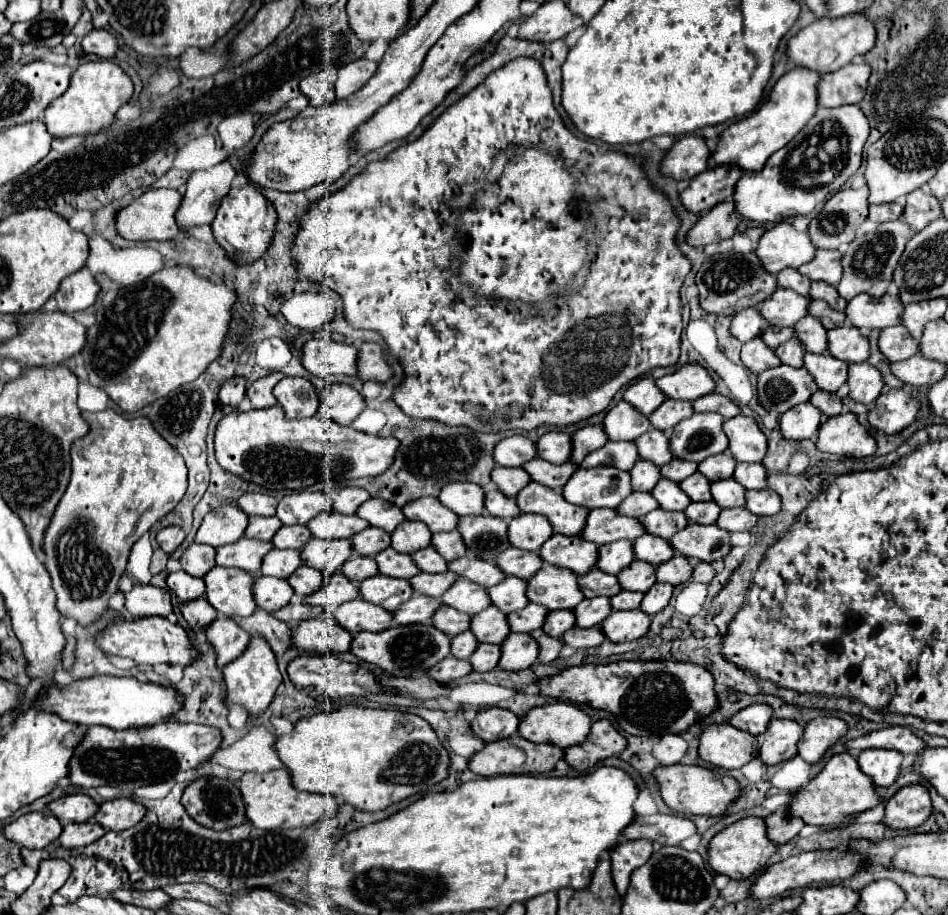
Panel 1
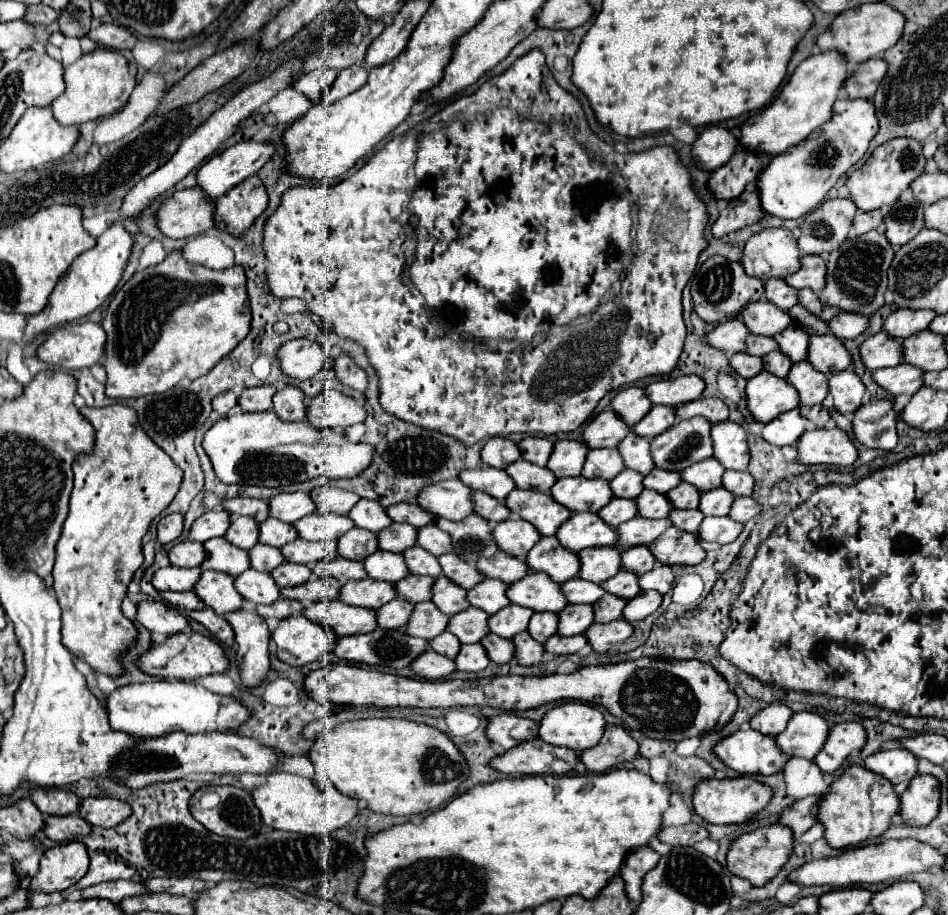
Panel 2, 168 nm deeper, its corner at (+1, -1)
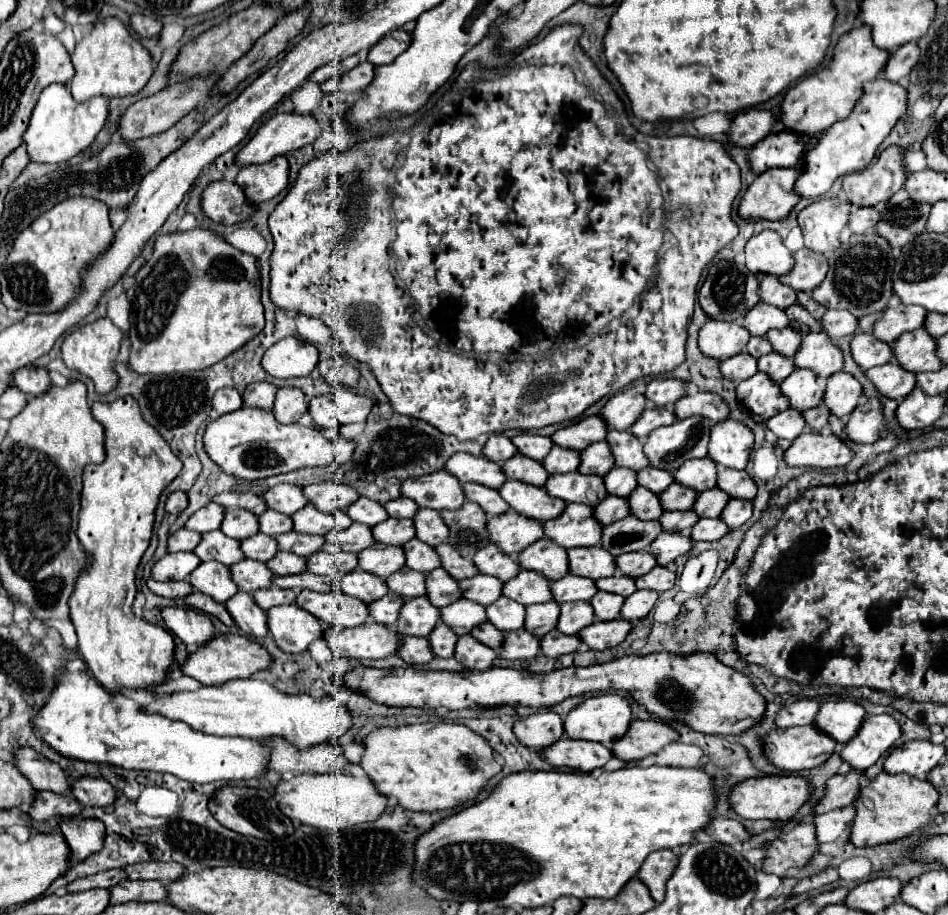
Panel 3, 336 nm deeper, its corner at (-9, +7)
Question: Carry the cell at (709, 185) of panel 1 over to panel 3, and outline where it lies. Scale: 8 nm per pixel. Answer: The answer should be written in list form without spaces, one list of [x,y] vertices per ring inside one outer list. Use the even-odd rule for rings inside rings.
[[[773,132],[755,144],[749,152],[751,172],[755,176],[771,168],[795,168],[803,158],[803,138],[795,132]]]

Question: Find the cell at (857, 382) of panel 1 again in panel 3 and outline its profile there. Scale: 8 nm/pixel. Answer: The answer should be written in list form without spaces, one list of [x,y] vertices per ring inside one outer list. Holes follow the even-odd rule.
[[[835,372],[835,376],[827,380],[823,402],[829,406],[829,410],[835,416],[847,420],[851,412],[857,408],[861,394],[863,394],[863,386],[855,376],[847,372]]]

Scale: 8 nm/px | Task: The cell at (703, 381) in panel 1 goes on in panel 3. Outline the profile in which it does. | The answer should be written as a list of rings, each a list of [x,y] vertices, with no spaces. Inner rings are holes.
[[[653,378],[645,390],[645,396],[655,402],[659,408],[661,406],[669,406],[675,404],[679,398],[683,398],[687,394],[685,388],[687,382],[683,380],[675,380],[675,378]]]

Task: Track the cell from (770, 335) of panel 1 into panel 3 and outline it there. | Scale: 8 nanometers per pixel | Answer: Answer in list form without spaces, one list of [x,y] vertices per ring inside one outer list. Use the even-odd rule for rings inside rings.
[[[753,336],[747,344],[747,352],[753,356],[753,358],[761,358],[763,354],[769,354],[773,348],[771,348],[771,342],[765,338],[765,336]]]

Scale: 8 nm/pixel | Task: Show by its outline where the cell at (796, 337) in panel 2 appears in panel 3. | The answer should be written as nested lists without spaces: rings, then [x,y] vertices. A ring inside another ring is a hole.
[[[783,328],[783,330],[771,330],[765,334],[769,338],[769,342],[773,344],[773,350],[783,354],[783,356],[795,356],[795,352],[799,350],[799,344],[803,340],[803,332],[791,332],[791,328]]]

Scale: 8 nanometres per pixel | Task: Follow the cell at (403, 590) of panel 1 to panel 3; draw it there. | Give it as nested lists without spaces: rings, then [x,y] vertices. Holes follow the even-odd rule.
[[[353,570],[345,574],[335,586],[337,592],[359,598],[365,604],[371,604],[371,600],[379,600],[379,596],[389,592],[387,582],[383,578],[377,578],[375,574],[367,574],[363,570]]]

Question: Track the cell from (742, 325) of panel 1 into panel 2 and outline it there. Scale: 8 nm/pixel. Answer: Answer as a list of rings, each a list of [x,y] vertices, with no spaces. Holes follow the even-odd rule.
[[[727,320],[723,324],[717,324],[711,332],[707,332],[705,340],[709,346],[723,350],[725,354],[745,352],[745,338],[749,336],[747,328],[739,324],[739,320]]]

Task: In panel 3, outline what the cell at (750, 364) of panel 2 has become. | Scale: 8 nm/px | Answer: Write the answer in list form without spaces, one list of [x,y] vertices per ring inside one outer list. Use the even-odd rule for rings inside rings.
[[[747,352],[735,354],[721,362],[721,374],[727,380],[733,380],[735,384],[741,380],[747,380],[755,372],[757,372],[757,360],[753,356],[747,356]]]

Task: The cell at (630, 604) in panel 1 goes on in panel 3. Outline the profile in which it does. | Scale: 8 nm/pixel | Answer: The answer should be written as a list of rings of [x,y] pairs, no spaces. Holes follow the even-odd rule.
[[[597,592],[591,598],[591,606],[595,610],[595,616],[599,616],[599,620],[619,618],[623,602],[625,602],[623,596],[615,596],[615,594],[609,594],[609,592]]]

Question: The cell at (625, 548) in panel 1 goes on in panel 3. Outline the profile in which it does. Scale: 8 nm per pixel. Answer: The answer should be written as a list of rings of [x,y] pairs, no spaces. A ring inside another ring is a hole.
[[[599,546],[571,548],[567,554],[569,554],[569,570],[577,576],[599,580],[615,574],[617,570],[617,564],[611,552],[603,552],[603,548]]]

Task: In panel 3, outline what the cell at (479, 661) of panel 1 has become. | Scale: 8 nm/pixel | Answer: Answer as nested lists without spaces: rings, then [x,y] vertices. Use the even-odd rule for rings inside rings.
[[[459,636],[457,648],[455,648],[455,660],[461,662],[469,670],[489,670],[493,660],[497,658],[495,650],[487,648],[485,644],[479,644],[473,636]]]

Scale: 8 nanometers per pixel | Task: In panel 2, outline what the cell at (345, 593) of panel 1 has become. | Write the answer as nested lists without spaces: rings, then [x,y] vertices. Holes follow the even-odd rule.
[[[313,576],[311,580],[307,580],[305,584],[297,588],[281,588],[281,596],[307,604],[307,602],[317,602],[317,600],[333,600],[337,598],[339,588],[341,584],[337,580]]]

